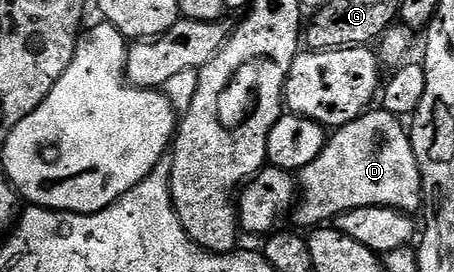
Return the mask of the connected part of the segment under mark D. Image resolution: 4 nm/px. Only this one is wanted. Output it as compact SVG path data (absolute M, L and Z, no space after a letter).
M368 110L349 122L343 128L336 128L327 137L327 145L304 168L298 169L297 188L301 195L293 208L293 217L303 230L311 230L316 226L326 225L334 221L343 212L365 206L381 206L396 208L399 212L415 214L425 204L423 179L417 158L413 154L413 146L404 121L398 116L382 110Z

